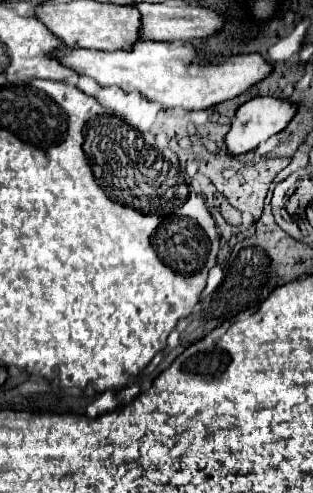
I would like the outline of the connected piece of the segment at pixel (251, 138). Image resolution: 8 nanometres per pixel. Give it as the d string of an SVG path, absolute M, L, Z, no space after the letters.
M253 98L245 102L237 110L231 130L225 136L229 154L237 156L255 150L261 142L281 132L297 112L297 104L281 98Z

